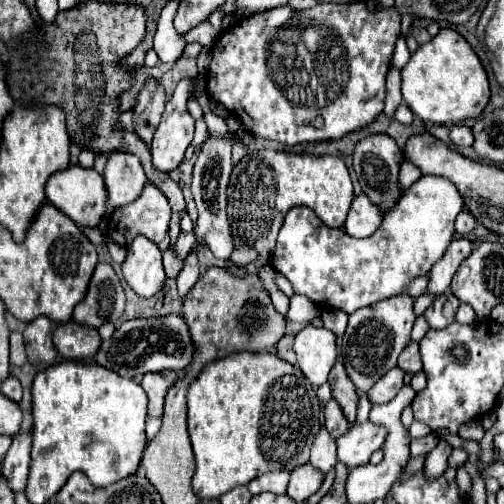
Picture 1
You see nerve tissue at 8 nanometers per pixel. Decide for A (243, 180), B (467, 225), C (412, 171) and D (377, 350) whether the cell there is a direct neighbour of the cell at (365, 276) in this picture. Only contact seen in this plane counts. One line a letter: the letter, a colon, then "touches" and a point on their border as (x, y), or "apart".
A: touches (312, 211)
B: touches (454, 222)
C: touches (414, 182)
D: touches (375, 303)

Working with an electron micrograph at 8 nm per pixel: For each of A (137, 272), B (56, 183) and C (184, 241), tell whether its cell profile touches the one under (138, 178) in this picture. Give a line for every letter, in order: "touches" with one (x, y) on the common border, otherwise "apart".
A: apart
B: touches (107, 193)
C: apart

